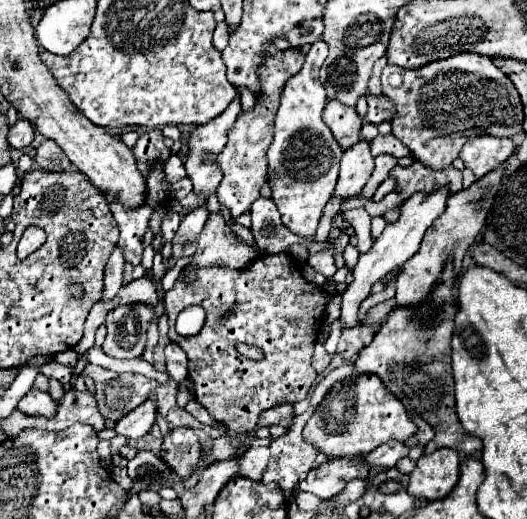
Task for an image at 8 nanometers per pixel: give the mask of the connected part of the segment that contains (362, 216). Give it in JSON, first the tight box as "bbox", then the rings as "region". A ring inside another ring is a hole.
{"bbox":[343,207,373,253],"region":[[[359,207],[359,209],[349,209],[343,213],[343,219],[353,227],[355,235],[359,237],[357,249],[359,253],[367,253],[373,247],[373,237],[371,237],[371,215]]]}

